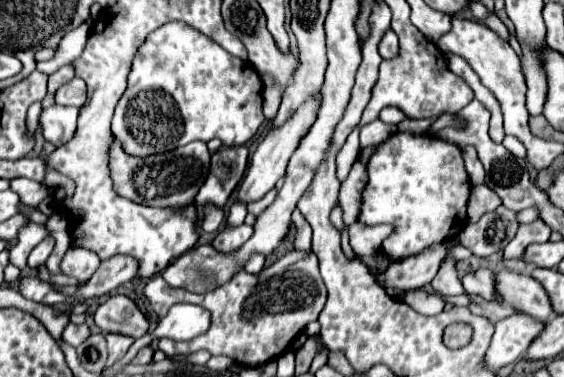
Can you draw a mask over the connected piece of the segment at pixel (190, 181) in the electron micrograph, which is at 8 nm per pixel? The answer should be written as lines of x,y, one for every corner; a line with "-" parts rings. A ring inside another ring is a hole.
117,141
111,147
111,177
115,191
121,197
147,207
159,207
159,209
171,207
183,211
183,207
193,205
201,185
209,175
209,167
211,167
211,153
207,149
207,143
203,141
195,141
191,145
173,149
171,153
161,153
145,159
123,153

